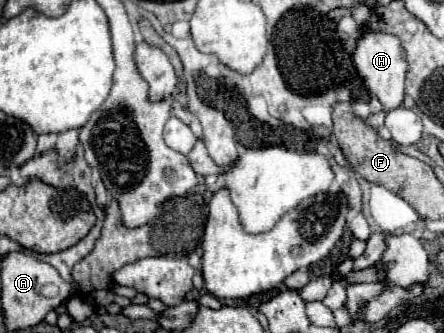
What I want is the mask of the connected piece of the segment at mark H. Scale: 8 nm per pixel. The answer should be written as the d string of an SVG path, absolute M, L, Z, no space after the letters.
M369 27L363 29L361 37L357 39L357 47L353 51L353 63L363 77L371 95L379 97L385 111L397 109L403 103L403 81L407 73L407 59L401 47L399 37L385 31L373 31Z

